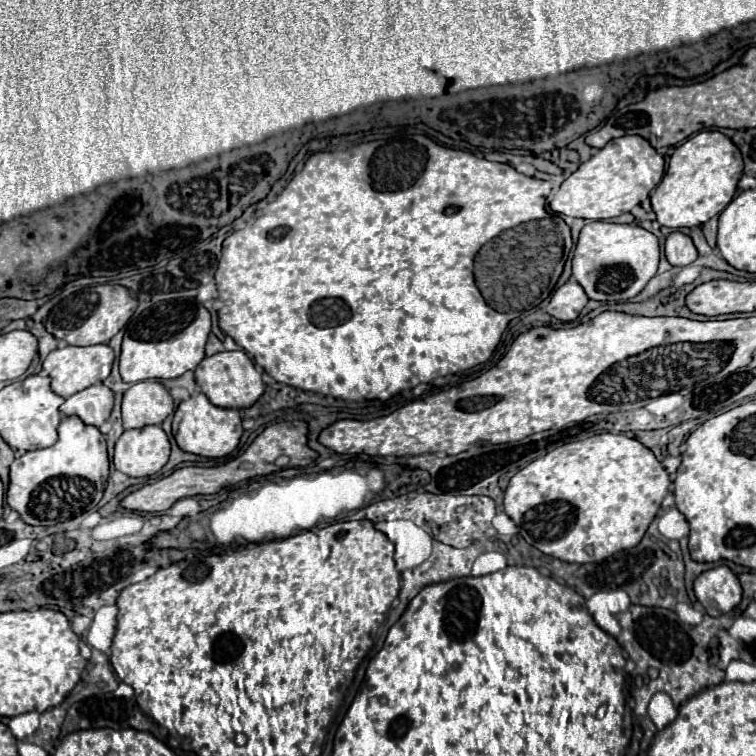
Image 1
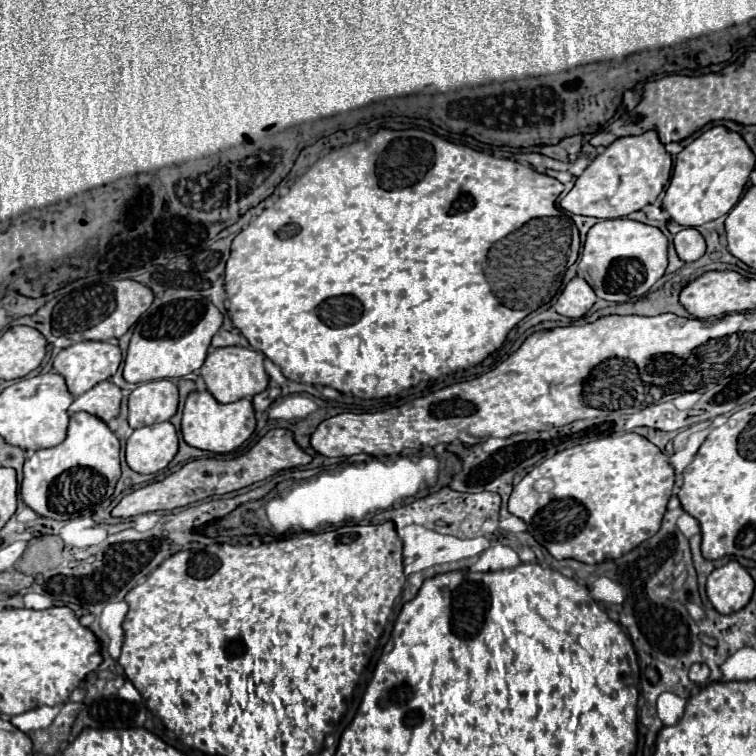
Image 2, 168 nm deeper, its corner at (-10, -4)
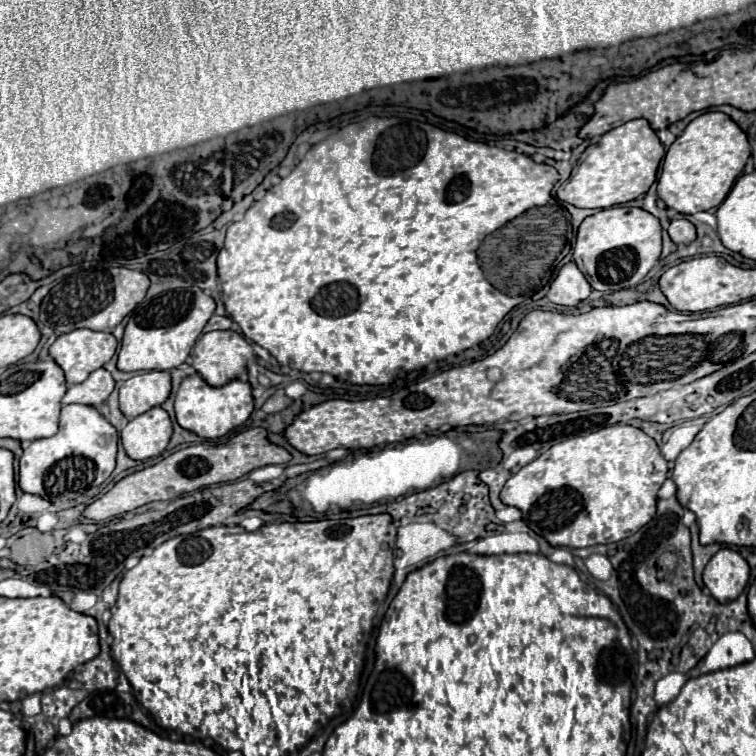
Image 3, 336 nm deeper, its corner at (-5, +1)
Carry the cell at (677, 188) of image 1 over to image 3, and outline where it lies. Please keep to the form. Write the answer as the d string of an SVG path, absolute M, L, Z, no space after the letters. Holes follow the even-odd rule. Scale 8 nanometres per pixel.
M705 112L695 118L667 150L657 180L657 194L667 208L685 216L717 208L743 172L749 156L751 146L747 136L729 116L723 112Z

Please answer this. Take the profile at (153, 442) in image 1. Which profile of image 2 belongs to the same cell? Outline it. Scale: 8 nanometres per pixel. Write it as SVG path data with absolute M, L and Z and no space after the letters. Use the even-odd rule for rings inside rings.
M170 421L136 429L126 443L126 463L136 473L162 471L178 451L178 435Z

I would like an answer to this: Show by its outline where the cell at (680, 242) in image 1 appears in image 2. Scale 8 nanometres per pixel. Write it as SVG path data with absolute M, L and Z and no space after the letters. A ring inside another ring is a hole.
M682 229L680 233L674 235L674 247L676 247L676 253L682 261L698 261L704 251L706 251L706 243L704 243L704 237L698 233L698 229Z

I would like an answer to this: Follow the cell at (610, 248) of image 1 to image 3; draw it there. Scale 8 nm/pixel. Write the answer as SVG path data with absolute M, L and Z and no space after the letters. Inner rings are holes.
M615 206L585 218L577 232L573 262L581 268L593 290L611 294L637 286L661 254L661 224L641 208Z

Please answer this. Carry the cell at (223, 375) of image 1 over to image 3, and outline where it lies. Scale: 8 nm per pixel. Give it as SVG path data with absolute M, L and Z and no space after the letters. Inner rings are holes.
M221 330L203 334L193 352L191 366L213 388L241 378L249 360L253 360L253 346L237 332Z

